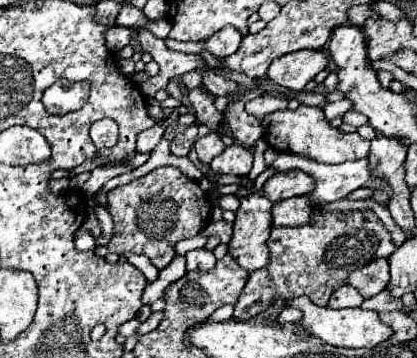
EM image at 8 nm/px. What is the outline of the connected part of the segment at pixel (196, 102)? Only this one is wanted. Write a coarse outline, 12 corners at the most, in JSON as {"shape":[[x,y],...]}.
{"shape":[[202,86],[188,92],[198,122],[218,132],[222,114]]}

